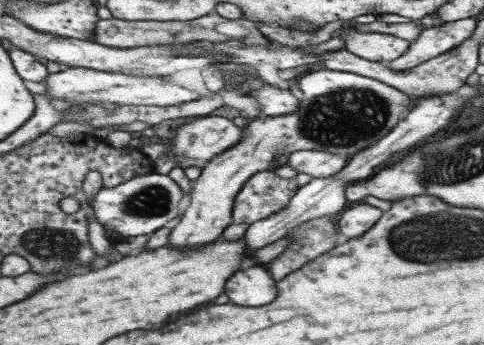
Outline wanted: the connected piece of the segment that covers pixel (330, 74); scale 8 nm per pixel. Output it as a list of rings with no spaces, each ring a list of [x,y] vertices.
[[[323,69],[308,73],[299,78],[298,89],[304,92],[304,97],[300,98],[300,105],[296,109],[296,113],[278,117],[261,115],[250,120],[242,129],[242,138],[236,145],[232,145],[227,151],[223,151],[205,162],[200,176],[194,181],[194,187],[191,188],[190,207],[184,211],[180,222],[170,231],[170,237],[168,237],[170,247],[182,251],[182,249],[196,249],[196,247],[218,241],[226,227],[233,223],[233,200],[244,187],[246,180],[260,171],[267,170],[275,157],[283,154],[290,155],[298,150],[311,149],[340,154],[350,159],[354,154],[386,137],[410,108],[410,98],[406,93],[377,79],[346,71]]]

